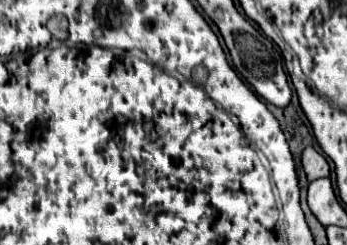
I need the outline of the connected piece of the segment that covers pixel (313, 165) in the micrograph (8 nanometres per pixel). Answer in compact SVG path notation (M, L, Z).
M307 147L303 151L303 157L301 159L303 159L303 169L305 169L309 181L315 181L319 177L329 177L329 173L331 173L329 163L327 163L327 159L317 149Z

